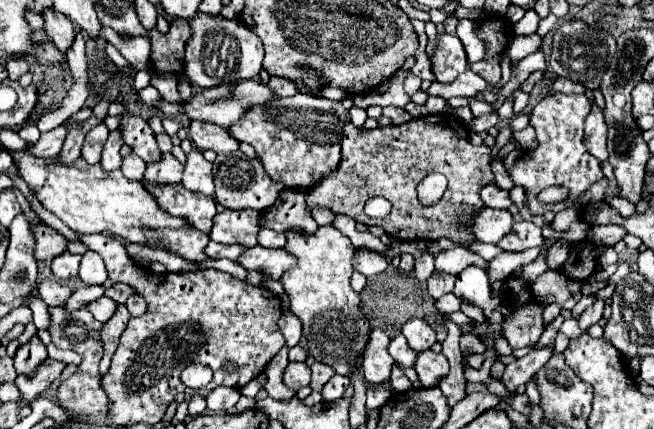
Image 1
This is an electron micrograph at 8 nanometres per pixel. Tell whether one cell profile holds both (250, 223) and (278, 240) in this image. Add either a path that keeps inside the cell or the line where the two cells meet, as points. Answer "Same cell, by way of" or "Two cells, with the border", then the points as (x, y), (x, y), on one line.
Two cells, with the border (258, 245), (257, 235), (261, 228)

